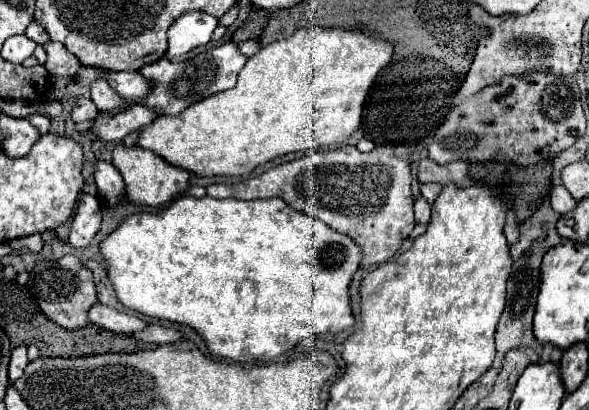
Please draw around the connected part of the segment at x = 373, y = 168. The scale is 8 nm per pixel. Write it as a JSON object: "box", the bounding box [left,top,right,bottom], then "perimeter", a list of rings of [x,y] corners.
{"box":[207,145,415,269],"perimeter":[[[345,145],[333,151],[313,151],[307,157],[293,159],[283,165],[275,165],[259,177],[243,179],[239,183],[213,183],[207,186],[207,195],[215,199],[267,199],[281,197],[295,211],[303,211],[325,225],[331,225],[333,231],[339,231],[359,243],[363,251],[361,269],[369,269],[373,265],[387,263],[399,243],[413,231],[415,215],[413,215],[413,197],[411,197],[411,169],[409,169],[409,147],[375,147],[371,153],[361,153],[357,147]]]}

